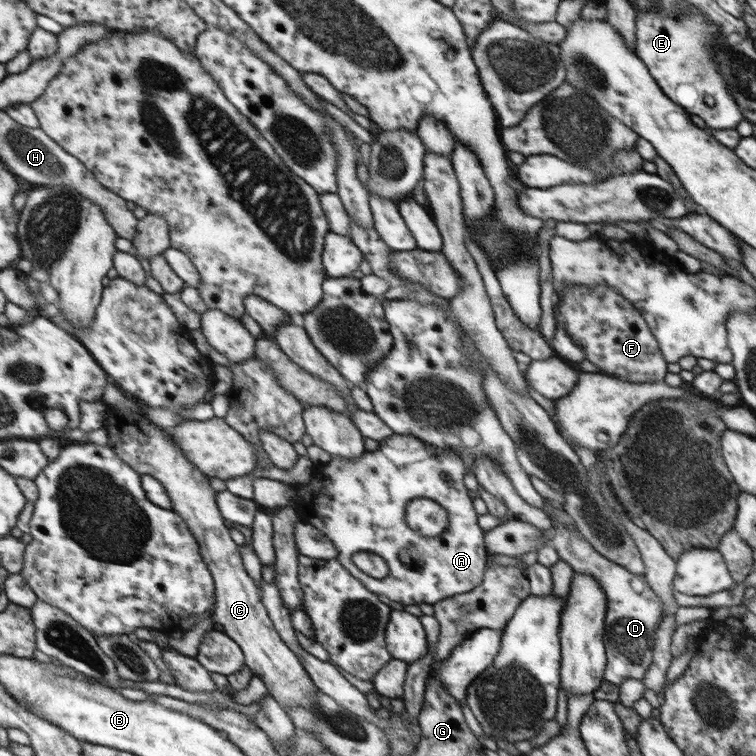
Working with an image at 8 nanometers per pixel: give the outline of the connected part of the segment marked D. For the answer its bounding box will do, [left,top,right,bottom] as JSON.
[550,524,663,685]

